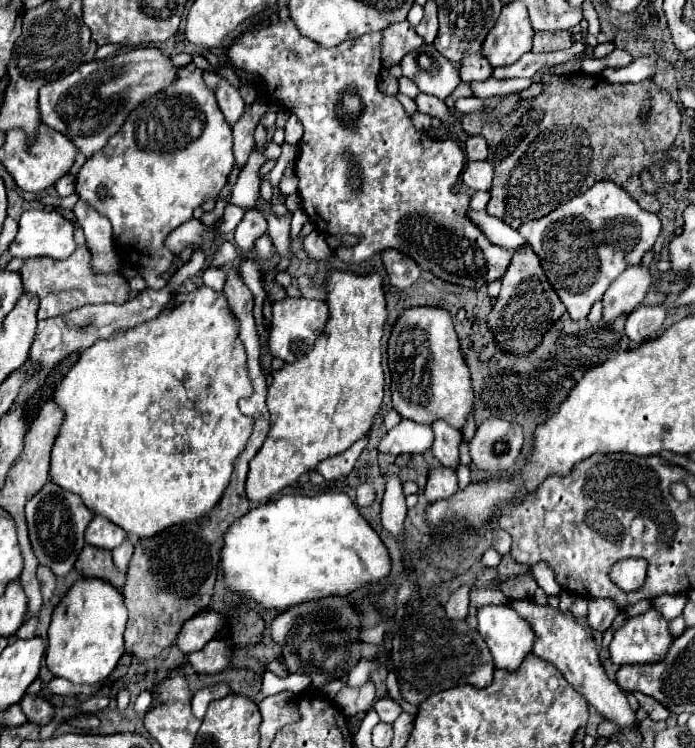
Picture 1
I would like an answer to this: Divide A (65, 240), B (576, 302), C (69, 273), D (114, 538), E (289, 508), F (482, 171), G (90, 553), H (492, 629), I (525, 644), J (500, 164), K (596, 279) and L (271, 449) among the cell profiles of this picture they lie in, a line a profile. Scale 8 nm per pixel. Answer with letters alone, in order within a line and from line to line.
A
B K
C
D
E
F
G
H I
J
L

